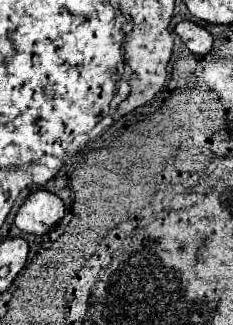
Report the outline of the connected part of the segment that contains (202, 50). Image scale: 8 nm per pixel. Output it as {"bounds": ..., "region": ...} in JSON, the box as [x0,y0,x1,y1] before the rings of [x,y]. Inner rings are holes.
{"bounds":[175,22,213,56],"region":[[[179,22],[175,26],[175,34],[197,56],[205,56],[211,50],[213,36],[205,28],[201,28],[199,24],[195,24],[195,22]]]}

